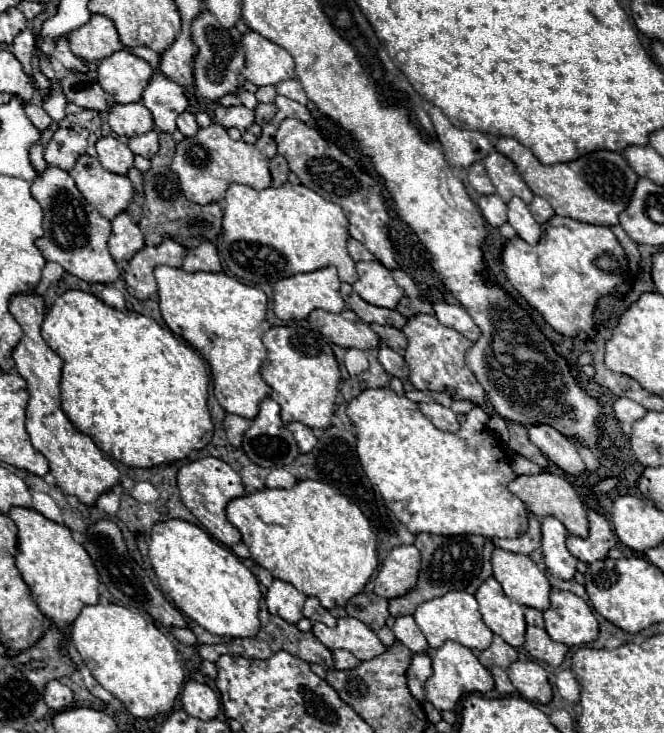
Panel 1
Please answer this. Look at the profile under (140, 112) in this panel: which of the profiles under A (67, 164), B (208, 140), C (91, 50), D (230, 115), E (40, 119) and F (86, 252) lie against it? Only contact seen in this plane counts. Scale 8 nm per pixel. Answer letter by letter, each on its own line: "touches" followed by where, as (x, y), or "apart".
A: apart
B: apart
C: apart
D: apart
E: apart
F: apart

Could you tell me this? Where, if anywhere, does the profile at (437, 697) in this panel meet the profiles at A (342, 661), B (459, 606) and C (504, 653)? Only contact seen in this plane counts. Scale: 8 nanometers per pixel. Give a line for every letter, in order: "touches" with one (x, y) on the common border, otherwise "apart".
A: apart
B: touches (453, 641)
C: touches (483, 665)

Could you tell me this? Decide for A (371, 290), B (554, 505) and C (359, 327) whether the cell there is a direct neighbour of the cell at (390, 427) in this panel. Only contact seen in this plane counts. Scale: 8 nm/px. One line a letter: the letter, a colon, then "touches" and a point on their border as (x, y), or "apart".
A: apart
B: touches (516, 495)
C: apart

